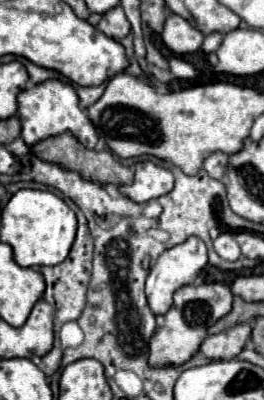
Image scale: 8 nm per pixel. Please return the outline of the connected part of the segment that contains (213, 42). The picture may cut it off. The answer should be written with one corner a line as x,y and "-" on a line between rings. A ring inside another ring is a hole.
212,32
212,34
208,34
206,40
204,40
202,50
204,50
204,52
214,52
214,50
222,44
222,38
224,38
224,34
220,34
220,32

